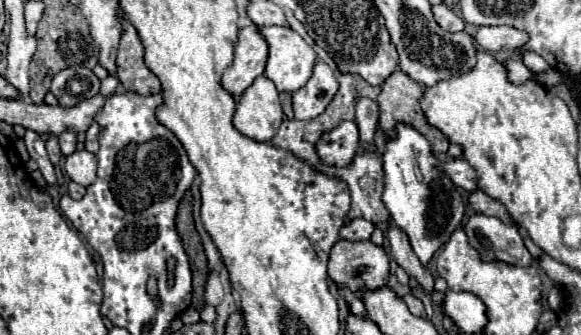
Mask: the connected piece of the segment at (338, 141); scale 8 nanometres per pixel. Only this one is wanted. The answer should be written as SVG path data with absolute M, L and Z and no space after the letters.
M341 122L317 140L317 156L325 166L349 166L359 152L359 130L355 122Z

